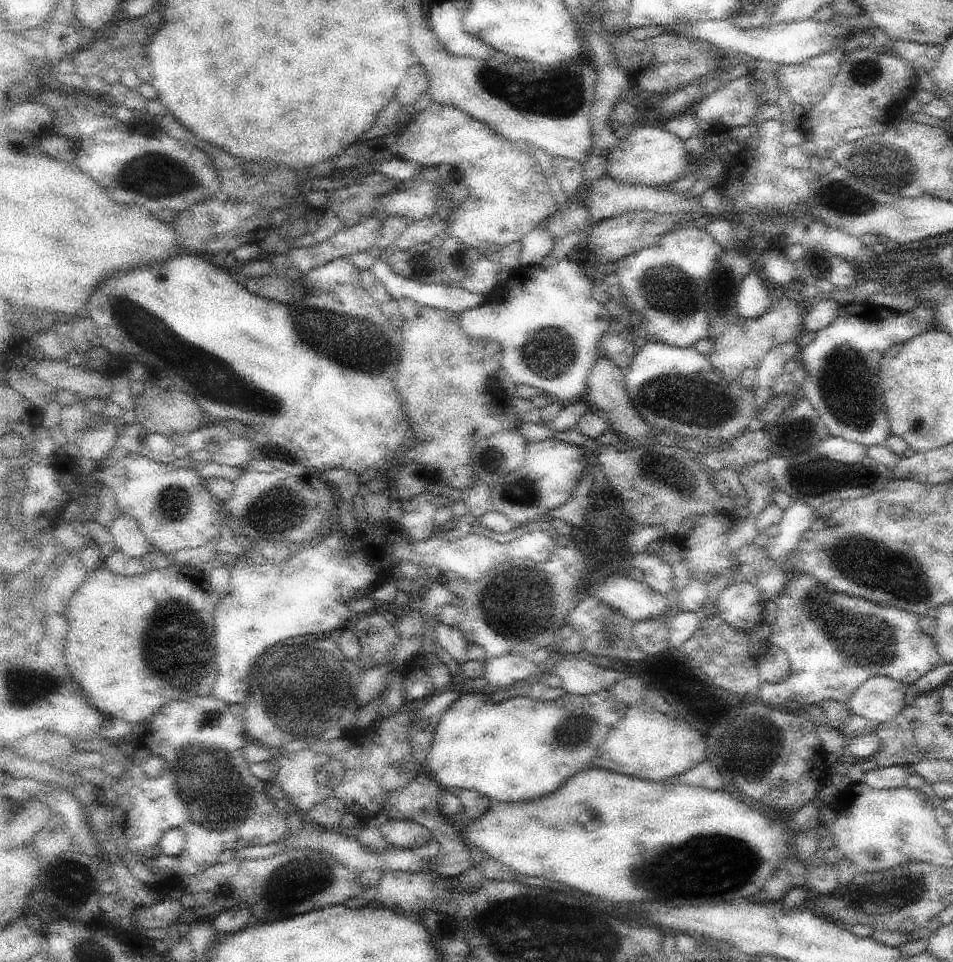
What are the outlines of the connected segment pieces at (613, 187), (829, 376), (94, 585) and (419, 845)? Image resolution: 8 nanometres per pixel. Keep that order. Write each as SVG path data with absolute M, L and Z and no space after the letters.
M605 175L592 189L587 187L589 192L589 210L591 213L590 222L592 228L601 220L624 214L628 211L656 211L657 213L684 214L694 211L706 214L704 207L700 204L700 196L686 197L682 193L674 192L670 186L647 187L642 185L627 185L616 182L612 177Z
M843 303L839 306L835 319L821 331L816 331L814 339L801 348L798 364L804 366L806 377L800 387L801 395L805 396L834 437L860 443L871 447L884 445L892 436L887 408L883 403L881 389L880 365L884 352L897 344L912 340L935 327L933 307L918 305L912 312L897 313L884 306L874 304Z
M172 564L163 569L154 569L134 576L114 574L108 567L94 570L92 574L87 573L84 584L70 598L65 614L69 624L66 662L68 662L70 674L83 692L84 698L106 718L121 718L134 725L152 720L153 716L170 701L190 700L212 693L217 679L217 642L214 638L215 610L220 604L221 598L222 595L208 584L208 578L198 568L192 568L190 565L186 568L186 565Z
M388 819L379 829L390 845L411 851L423 850L433 839L428 828L410 819Z

